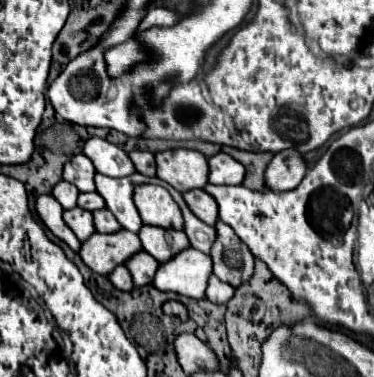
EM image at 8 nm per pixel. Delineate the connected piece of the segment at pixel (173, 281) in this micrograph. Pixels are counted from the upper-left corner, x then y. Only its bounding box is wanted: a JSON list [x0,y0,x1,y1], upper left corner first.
[153,249,213,299]

